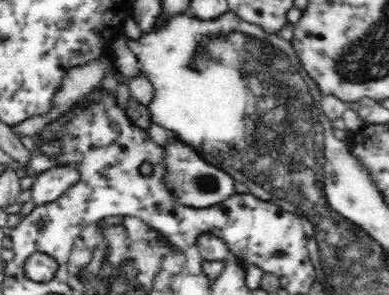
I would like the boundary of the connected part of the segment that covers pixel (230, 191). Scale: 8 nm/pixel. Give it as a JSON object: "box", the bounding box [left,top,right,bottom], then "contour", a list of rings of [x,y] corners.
{"box":[163,133,237,209],"contour":[[[173,133],[169,134],[168,142],[163,148],[165,166],[168,168],[166,175],[164,175],[163,184],[168,191],[175,194],[178,203],[196,209],[216,207],[237,193],[234,189],[235,180],[229,174],[200,157],[194,148],[186,142],[182,142],[180,138],[176,138]]]}

